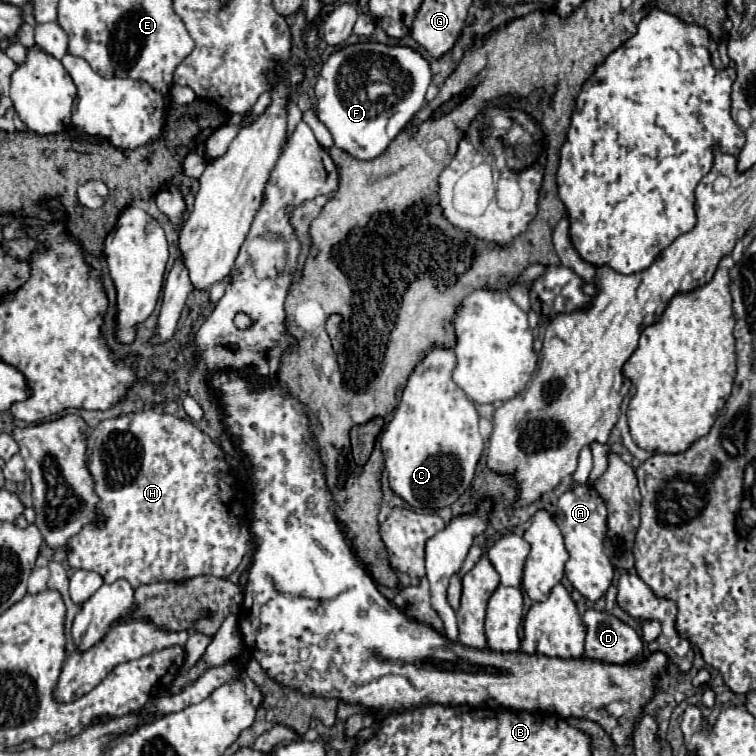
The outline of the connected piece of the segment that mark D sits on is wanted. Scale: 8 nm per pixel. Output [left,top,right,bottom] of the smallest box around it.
[582,610,642,666]

